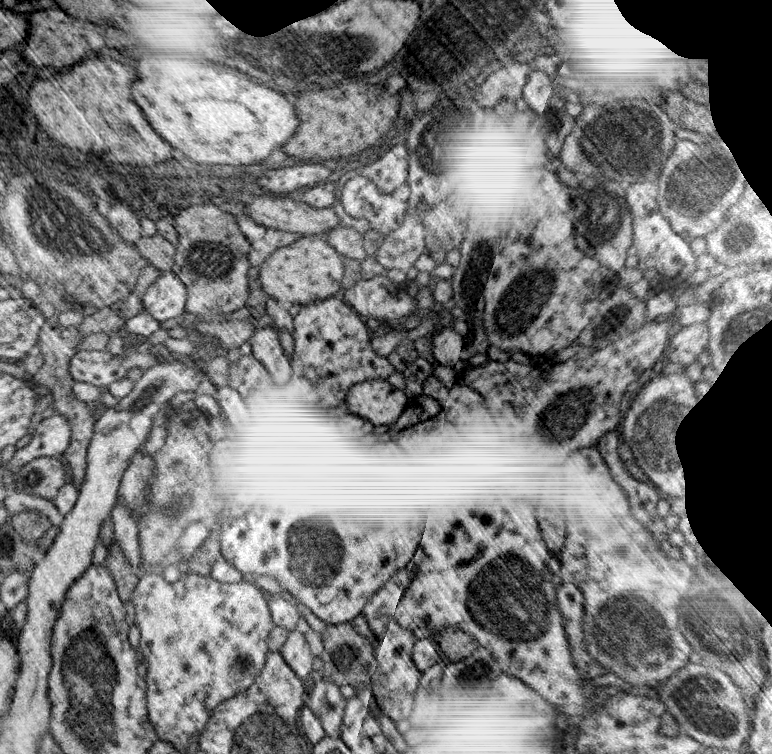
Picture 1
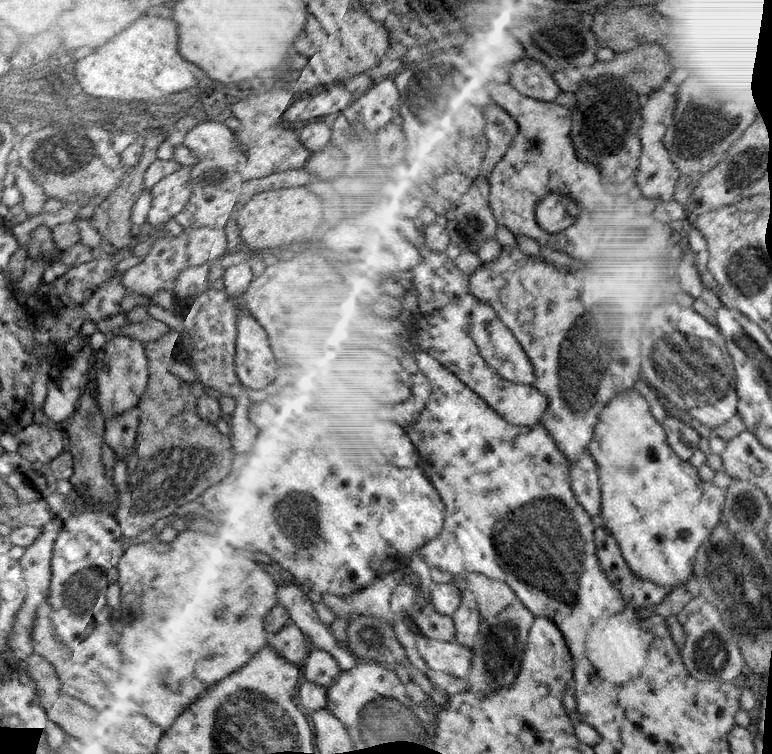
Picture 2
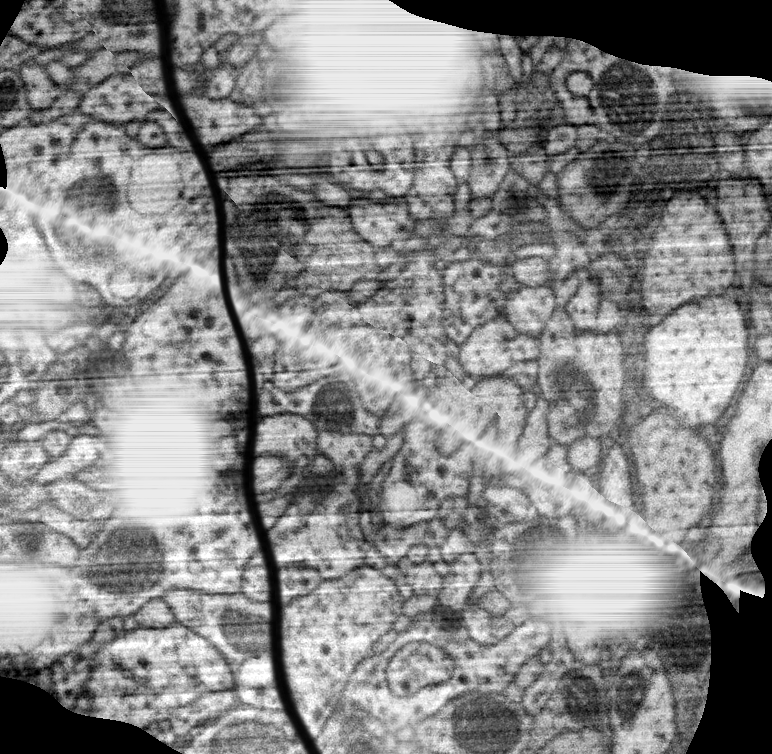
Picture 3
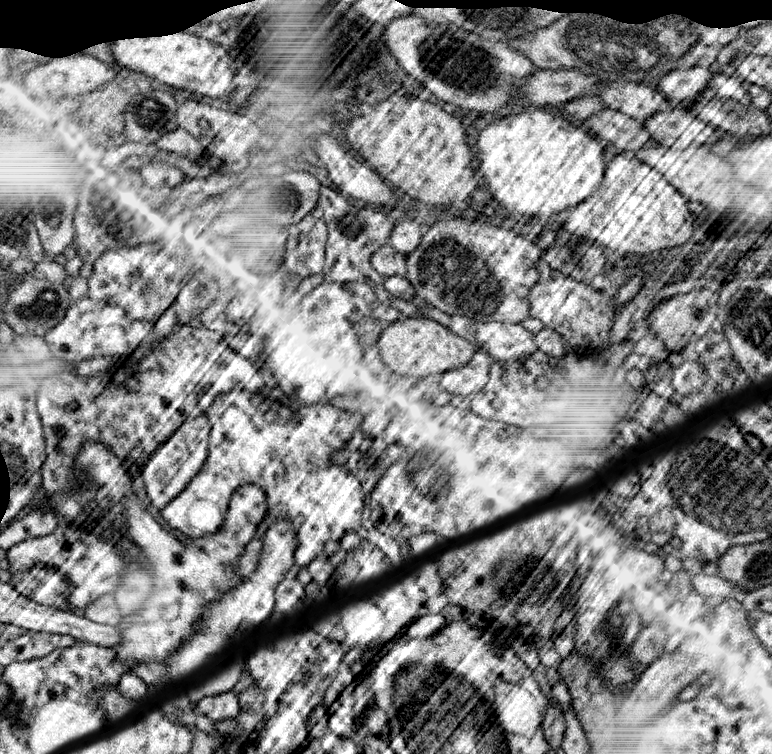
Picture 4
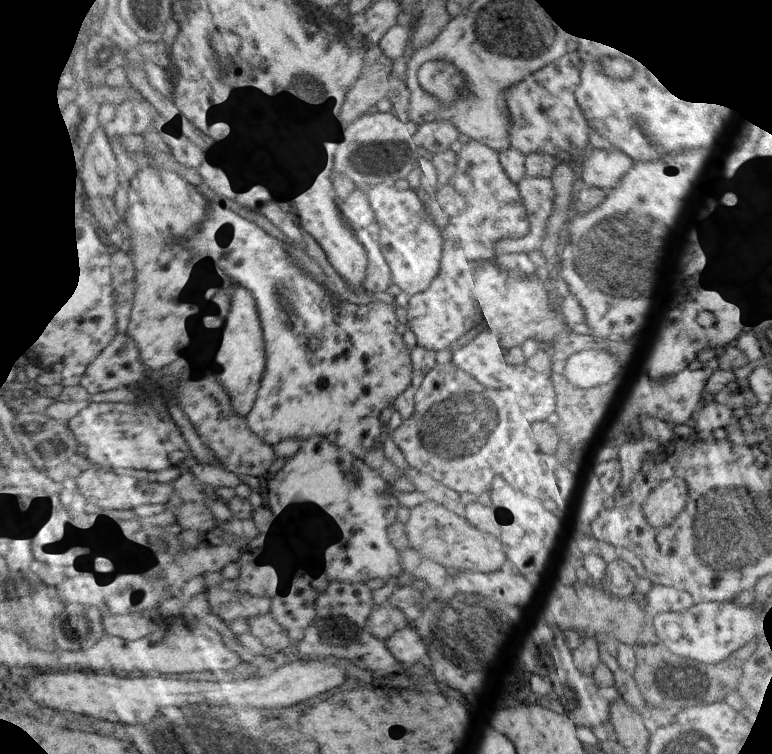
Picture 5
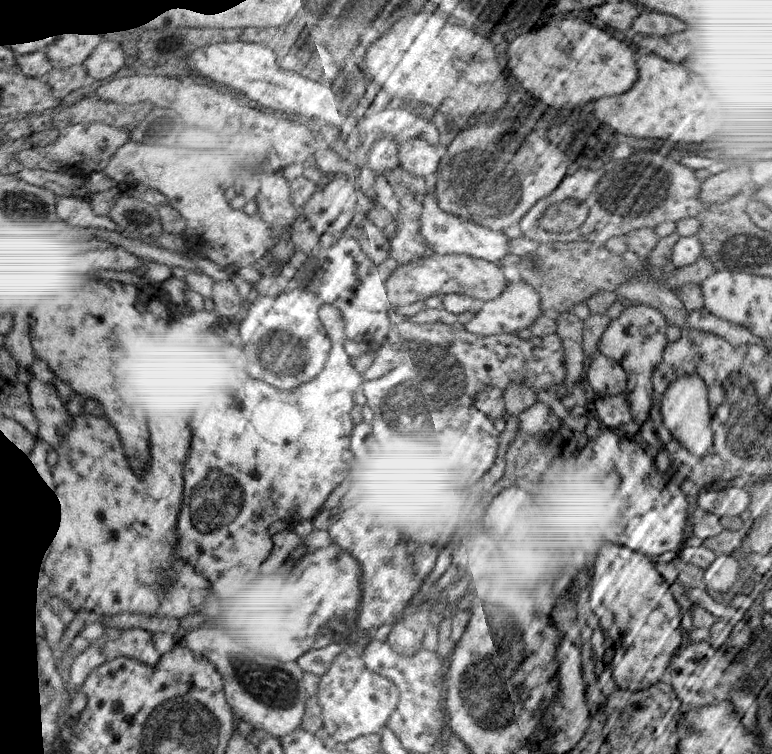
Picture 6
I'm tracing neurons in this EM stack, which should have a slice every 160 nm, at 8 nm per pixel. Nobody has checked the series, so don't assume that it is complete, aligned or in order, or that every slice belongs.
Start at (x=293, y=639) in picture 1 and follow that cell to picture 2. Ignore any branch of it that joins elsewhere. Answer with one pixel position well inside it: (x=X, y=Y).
(x=290, y=643)

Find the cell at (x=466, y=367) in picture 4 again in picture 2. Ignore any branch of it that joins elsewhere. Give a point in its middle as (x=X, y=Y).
(x=217, y=201)

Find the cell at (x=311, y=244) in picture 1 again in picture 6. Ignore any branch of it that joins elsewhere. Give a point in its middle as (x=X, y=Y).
(x=433, y=276)

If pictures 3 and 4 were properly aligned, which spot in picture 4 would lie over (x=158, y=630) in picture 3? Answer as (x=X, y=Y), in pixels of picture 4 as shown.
(x=95, y=592)

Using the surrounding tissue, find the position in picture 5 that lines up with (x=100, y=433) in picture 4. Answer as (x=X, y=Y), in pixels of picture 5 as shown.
(x=166, y=357)

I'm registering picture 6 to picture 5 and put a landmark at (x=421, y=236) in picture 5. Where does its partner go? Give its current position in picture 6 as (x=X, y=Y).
(x=331, y=608)

